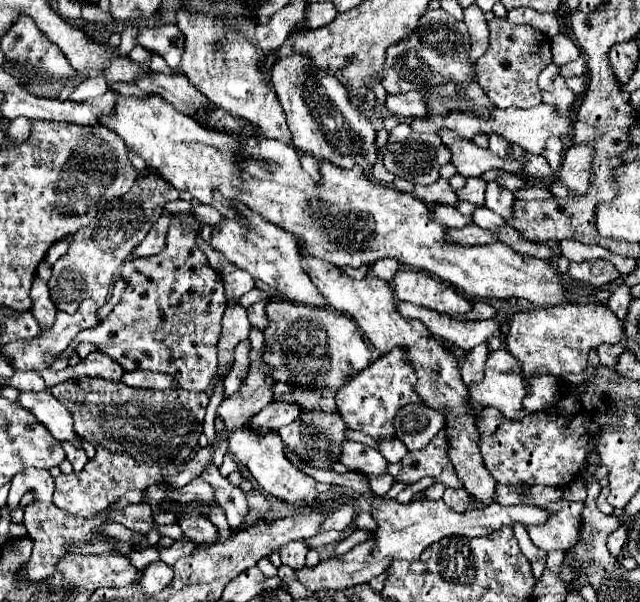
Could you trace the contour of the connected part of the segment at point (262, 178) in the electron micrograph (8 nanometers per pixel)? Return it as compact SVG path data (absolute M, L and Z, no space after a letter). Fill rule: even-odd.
M119 95L119 101L111 115L101 117L101 123L115 131L119 137L125 139L125 145L141 155L149 167L157 167L159 173L179 191L189 191L195 199L199 199L203 205L213 207L213 189L219 189L219 193L225 199L235 199L255 213L261 213L267 221L285 227L285 231L303 237L305 247L315 257L327 259L333 265L349 265L349 267L361 267L367 263L375 263L383 257L393 257L401 265L411 267L415 271L425 271L431 275L437 275L443 281L449 281L451 285L463 289L471 297L483 297L483 299L527 299L539 307L551 307L557 303L565 303L569 293L559 279L557 269L551 269L543 259L525 259L517 255L509 245L505 243L491 243L491 245L459 245L445 241L447 227L437 223L433 219L431 209L421 199L401 193L393 187L379 185L373 179L365 179L357 167L343 171L331 163L321 165L321 183L315 185L313 179L301 169L299 153L297 149L273 141L263 139L257 141L253 137L241 137L225 135L213 129L205 129L197 125L191 117L175 111L169 103L165 103L159 95L149 95L147 99L135 99L135 97L123 97ZM239 147L245 151L245 161L239 157Z

